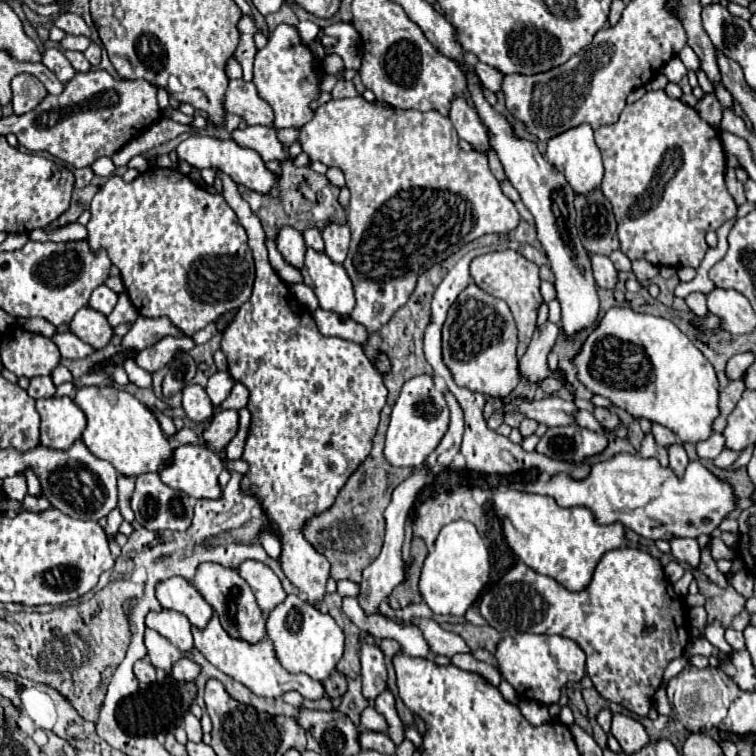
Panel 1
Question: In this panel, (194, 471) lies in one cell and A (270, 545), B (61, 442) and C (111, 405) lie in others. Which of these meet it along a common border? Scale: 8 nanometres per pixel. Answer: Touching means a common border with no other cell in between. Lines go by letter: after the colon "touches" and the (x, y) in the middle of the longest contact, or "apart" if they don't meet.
A: apart
B: apart
C: touches (168, 464)

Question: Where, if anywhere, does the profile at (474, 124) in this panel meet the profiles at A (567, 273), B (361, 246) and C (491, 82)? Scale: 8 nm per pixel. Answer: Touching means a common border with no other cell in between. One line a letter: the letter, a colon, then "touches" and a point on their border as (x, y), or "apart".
A: touches (484, 125)
B: touches (454, 127)
C: apart

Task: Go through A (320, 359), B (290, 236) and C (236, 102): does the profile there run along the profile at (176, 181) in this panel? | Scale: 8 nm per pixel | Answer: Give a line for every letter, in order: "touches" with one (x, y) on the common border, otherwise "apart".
A: touches (247, 244)
B: apart
C: apart

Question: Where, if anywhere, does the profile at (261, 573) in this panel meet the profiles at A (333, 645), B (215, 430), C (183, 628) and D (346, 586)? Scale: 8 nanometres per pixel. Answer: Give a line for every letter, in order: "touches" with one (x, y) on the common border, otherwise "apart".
A: touches (278, 605)
B: apart
C: apart
D: apart

